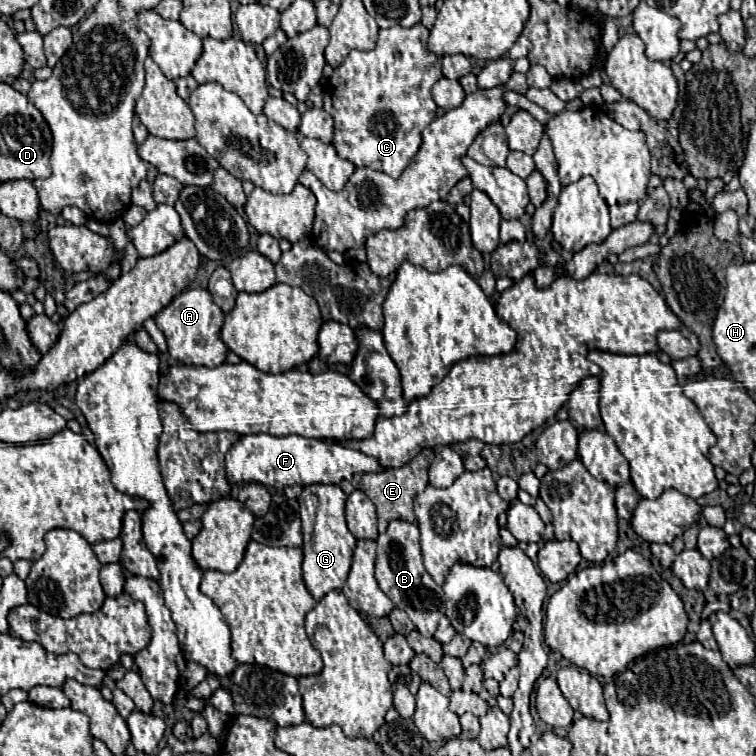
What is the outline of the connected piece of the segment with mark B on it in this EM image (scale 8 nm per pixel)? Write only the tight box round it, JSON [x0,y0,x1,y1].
[376,521,444,637]

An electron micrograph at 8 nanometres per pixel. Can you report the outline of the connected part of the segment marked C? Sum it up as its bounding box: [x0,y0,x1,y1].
[328,23,442,177]

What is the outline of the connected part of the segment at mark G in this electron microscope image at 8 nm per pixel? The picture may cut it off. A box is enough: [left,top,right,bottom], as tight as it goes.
[298,485,356,601]

